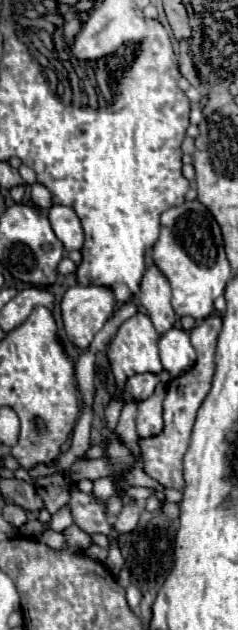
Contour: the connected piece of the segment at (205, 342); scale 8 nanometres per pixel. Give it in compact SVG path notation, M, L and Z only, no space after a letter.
M211 314L209 318L201 320L193 328L191 344L197 352L197 360L195 360L191 370L187 370L185 374L173 378L167 384L167 396L163 400L165 428L159 436L139 440L143 470L165 488L183 490L183 486L185 486L185 482L183 482L183 456L189 448L189 438L191 438L191 430L193 430L197 410L199 410L201 402L205 400L205 396L211 388L211 378L213 378L213 372L215 372L215 346L217 346L219 332L221 332L221 316L219 314Z

